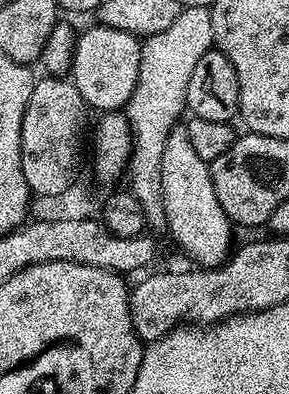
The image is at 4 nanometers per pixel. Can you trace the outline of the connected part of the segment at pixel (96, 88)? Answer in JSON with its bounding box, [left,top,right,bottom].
[72,23,142,113]

